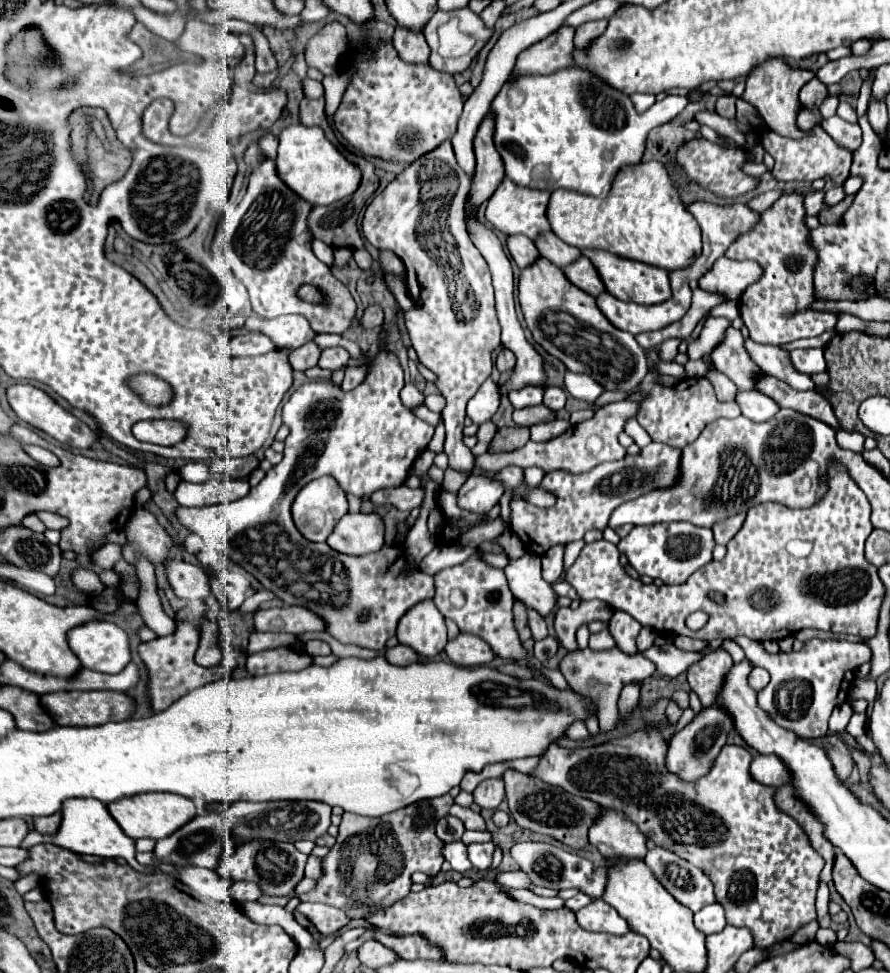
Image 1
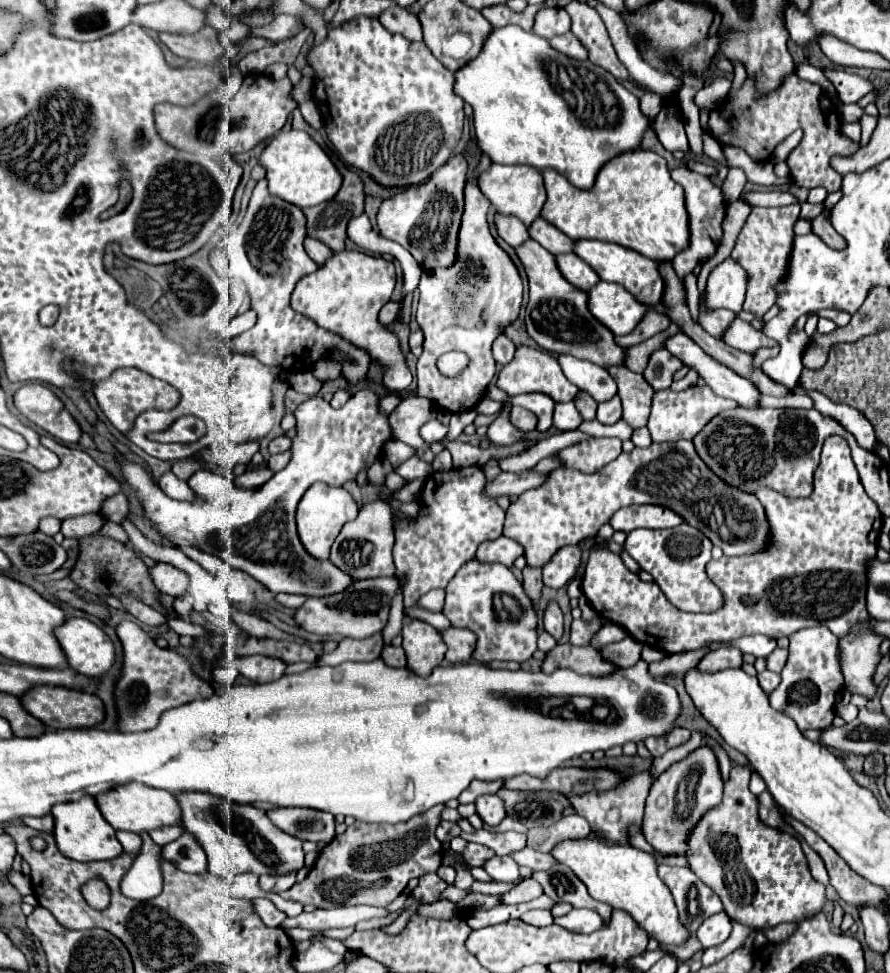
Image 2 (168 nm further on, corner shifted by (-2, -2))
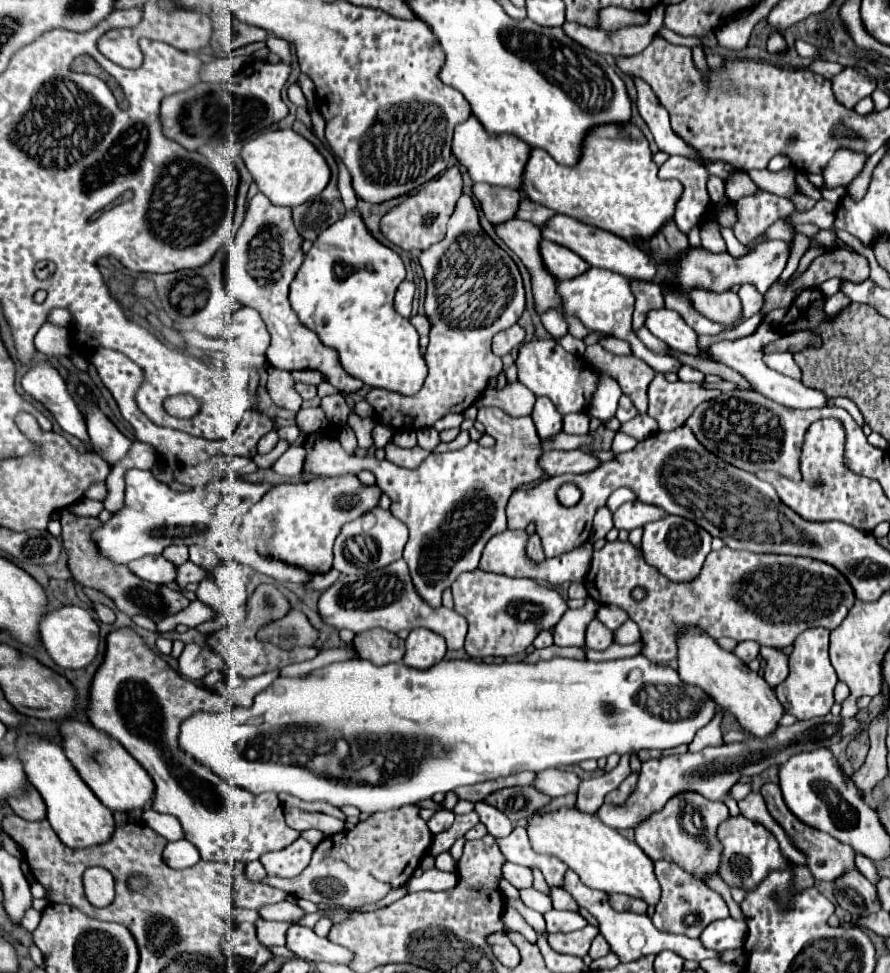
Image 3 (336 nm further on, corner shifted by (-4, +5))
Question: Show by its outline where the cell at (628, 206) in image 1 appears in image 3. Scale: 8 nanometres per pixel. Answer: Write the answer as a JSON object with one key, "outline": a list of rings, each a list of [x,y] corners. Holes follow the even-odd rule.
{"outline":[[[600,125],[598,129],[592,129],[584,141],[582,147],[582,159],[574,167],[558,165],[544,149],[532,149],[530,161],[526,163],[526,195],[528,199],[554,209],[560,215],[568,215],[572,219],[578,219],[582,223],[588,223],[592,227],[610,231],[624,239],[640,239],[648,241],[654,237],[666,221],[674,217],[674,209],[678,203],[678,197],[682,195],[682,183],[680,181],[666,181],[658,177],[658,165],[652,159],[652,151],[648,147],[648,141],[644,133],[634,125]]]}

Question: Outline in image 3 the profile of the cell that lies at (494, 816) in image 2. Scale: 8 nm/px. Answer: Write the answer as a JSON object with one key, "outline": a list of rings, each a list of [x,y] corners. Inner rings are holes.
{"outline":[[[486,801],[476,803],[476,813],[480,815],[480,821],[488,827],[488,833],[494,837],[504,837],[514,829],[510,819],[492,805],[486,805]]]}

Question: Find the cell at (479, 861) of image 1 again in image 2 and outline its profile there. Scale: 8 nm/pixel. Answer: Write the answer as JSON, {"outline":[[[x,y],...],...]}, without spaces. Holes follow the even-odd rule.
{"outline":[[[494,856],[494,860],[488,860],[484,870],[496,880],[496,882],[516,882],[520,880],[518,864],[508,856]]]}

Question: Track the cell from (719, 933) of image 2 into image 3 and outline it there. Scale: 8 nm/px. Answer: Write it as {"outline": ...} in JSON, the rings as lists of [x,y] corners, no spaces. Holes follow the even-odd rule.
{"outline":[[[726,917],[722,921],[712,921],[700,935],[700,941],[706,949],[724,951],[742,947],[746,939],[746,923]]]}

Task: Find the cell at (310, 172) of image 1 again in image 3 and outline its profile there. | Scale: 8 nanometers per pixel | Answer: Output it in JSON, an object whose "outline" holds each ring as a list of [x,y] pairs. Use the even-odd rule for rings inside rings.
{"outline":[[[292,129],[268,131],[252,141],[248,141],[240,151],[248,171],[252,173],[258,189],[274,203],[296,207],[306,203],[310,197],[322,193],[330,181],[330,167],[322,153],[302,135]]]}

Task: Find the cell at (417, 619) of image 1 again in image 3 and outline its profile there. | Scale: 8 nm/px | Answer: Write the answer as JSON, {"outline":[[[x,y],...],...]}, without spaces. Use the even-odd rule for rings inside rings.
{"outline":[[[412,629],[406,639],[404,663],[414,669],[430,669],[446,655],[446,641],[430,629]]]}

